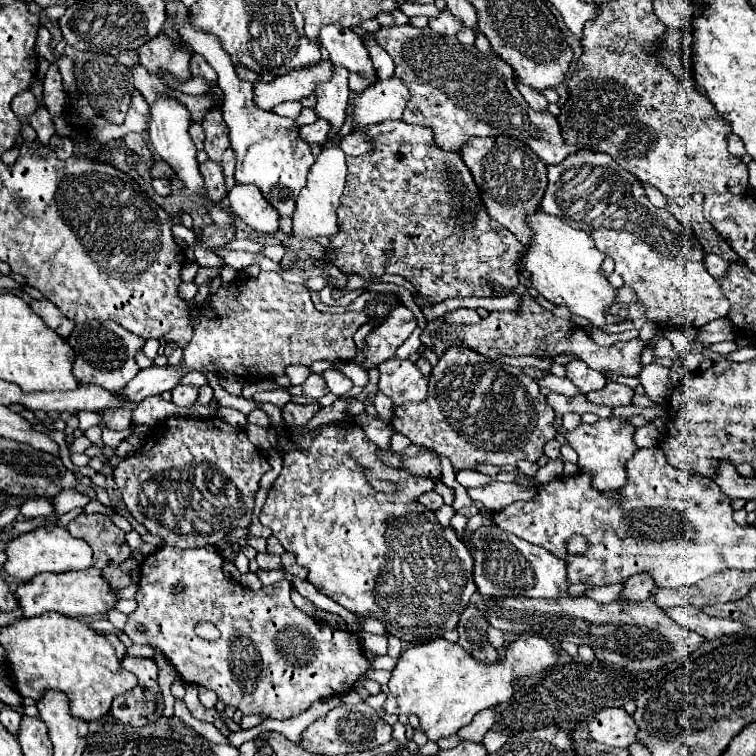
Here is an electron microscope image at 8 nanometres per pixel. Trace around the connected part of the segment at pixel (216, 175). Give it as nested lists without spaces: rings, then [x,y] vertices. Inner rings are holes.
[[[206,160],[200,164],[204,182],[206,182],[206,190],[208,190],[208,198],[212,198],[214,202],[222,202],[226,198],[226,180],[224,180],[224,172],[220,168],[218,162]]]

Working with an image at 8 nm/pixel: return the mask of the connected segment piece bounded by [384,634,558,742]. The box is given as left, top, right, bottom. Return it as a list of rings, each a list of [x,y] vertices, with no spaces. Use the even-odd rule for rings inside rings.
[[[520,634],[510,644],[502,660],[492,664],[478,664],[460,644],[452,644],[444,638],[412,646],[400,654],[392,678],[388,682],[388,700],[384,710],[388,714],[416,714],[428,740],[438,742],[456,734],[462,726],[470,724],[472,718],[496,704],[508,702],[514,696],[516,684],[556,664],[558,650],[540,636]]]

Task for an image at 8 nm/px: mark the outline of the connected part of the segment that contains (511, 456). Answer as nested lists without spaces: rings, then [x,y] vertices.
[[[452,346],[440,356],[428,380],[428,398],[424,402],[402,404],[394,408],[392,426],[412,442],[448,456],[454,464],[454,470],[476,468],[478,464],[514,466],[522,458],[538,460],[542,456],[542,446],[556,436],[554,410],[542,396],[540,386],[526,376],[522,368],[502,364],[500,360],[488,360],[468,346]]]

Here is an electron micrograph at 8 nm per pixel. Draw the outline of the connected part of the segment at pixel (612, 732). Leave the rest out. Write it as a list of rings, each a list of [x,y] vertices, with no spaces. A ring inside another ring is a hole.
[[[602,708],[588,722],[590,738],[600,744],[628,748],[636,742],[636,724],[624,708]]]

